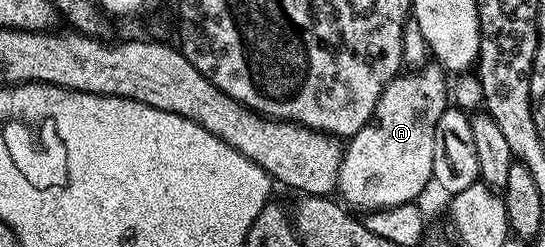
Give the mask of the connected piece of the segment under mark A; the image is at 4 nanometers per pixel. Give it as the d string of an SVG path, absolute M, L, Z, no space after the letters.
M439 65L397 75L378 97L374 121L347 140L340 162L338 195L353 212L371 213L410 203L419 200L428 183L430 187L434 129L438 117L450 107L450 83L444 78L446 72Z

